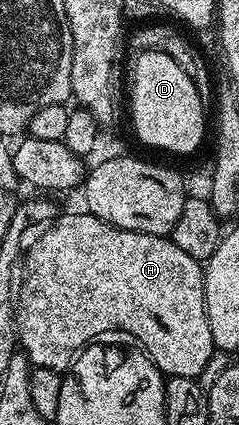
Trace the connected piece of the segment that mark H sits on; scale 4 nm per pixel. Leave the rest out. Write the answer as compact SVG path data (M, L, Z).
M88 213L80 214L58 214L57 218L42 230L39 241L35 241L35 245L31 245L31 249L26 251L23 256L25 288L22 291L20 288L19 302L17 303L17 337L20 350L29 359L30 364L33 367L55 369L64 373L72 367L74 359L81 354L83 348L88 346L93 340L96 340L93 338L111 331L123 331L139 339L140 343L138 344L143 348L145 354L149 356L149 360L160 369L162 375L166 377L187 377L188 379L200 377L207 365L207 361L211 361L215 350L213 338L211 337L211 325L205 308L205 272L202 264L198 260L187 257L187 253L183 253L183 249L179 249L179 245L175 245L172 238L164 235L148 235L147 233L124 231L115 225L105 223L94 215Z

